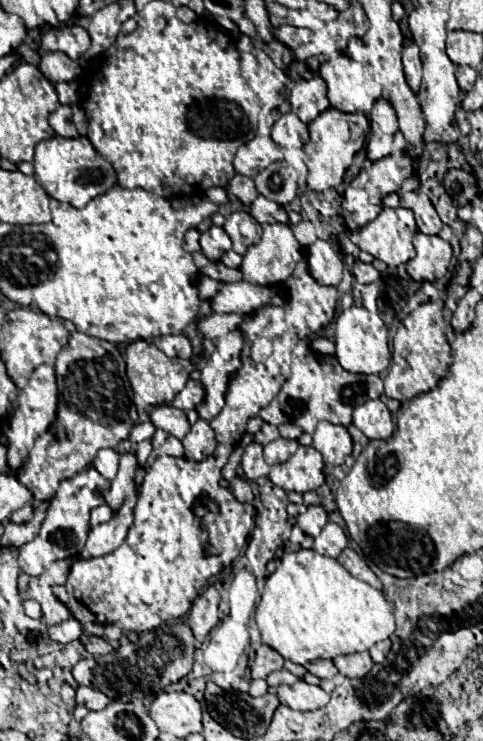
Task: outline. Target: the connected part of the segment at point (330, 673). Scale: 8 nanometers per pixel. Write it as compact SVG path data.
M320 659L316 663L308 663L306 669L308 669L308 673L316 675L318 679L332 679L338 673L336 665L332 661L328 661L328 659Z

